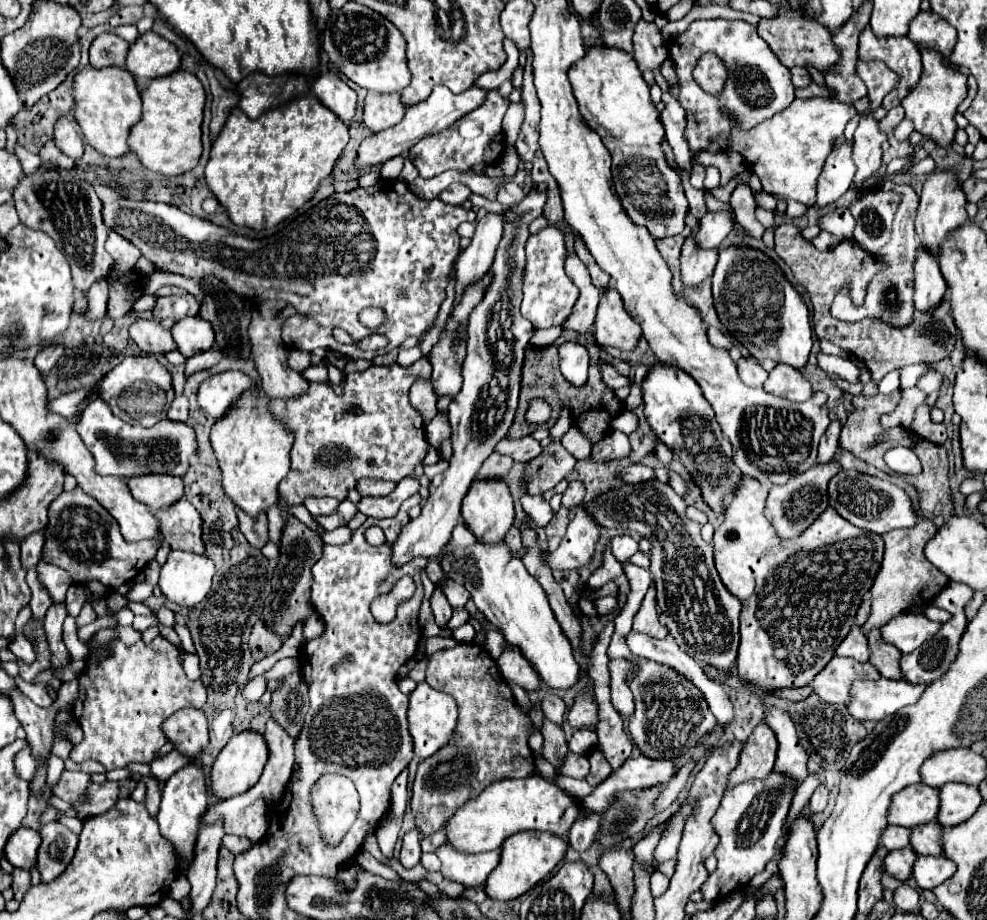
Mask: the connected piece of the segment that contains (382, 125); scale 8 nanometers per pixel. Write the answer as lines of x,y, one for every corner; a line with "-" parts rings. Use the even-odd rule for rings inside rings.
368,93
364,99
364,125
378,133
396,125
404,117
404,105
398,93

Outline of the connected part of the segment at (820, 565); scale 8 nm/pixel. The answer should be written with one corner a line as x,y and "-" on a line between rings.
742,477
740,483
736,485
734,495
732,495
732,499
728,501
728,507
726,507
726,513
724,513
724,521
722,521
720,527
716,527
716,531
714,531
714,565
716,565
716,571
720,573
720,579
722,579
724,587
742,601
742,613
740,613
740,647
738,647
739,675
749,681
754,687
766,691
766,689
776,689
778,685
808,685
808,683
828,665
828,661
834,657
834,649
838,647
838,641
842,641
842,637
846,637
846,633
848,633
848,631
852,629
852,625
854,625
854,613
856,613
856,609
858,609
858,605
860,605
860,589
856,589
856,587
860,587
860,585
852,583
852,581
854,581
854,577
852,577
850,581
846,581
846,583
842,585
840,591
836,591
836,593
830,593
830,591
834,589
836,579
840,581
842,577
850,575
848,571
850,571
852,565
860,565
858,569
864,571
864,573
868,573
868,579
866,579
866,583
864,583
864,587
866,587
866,585
870,583
870,579
874,577
874,573
878,571
878,565
880,565
880,561
882,561
884,541
882,541
880,535
870,533
870,531
864,531
864,529
858,529
856,525
848,523
848,521
842,519
832,507
828,507
828,509
814,521
814,525
810,525
810,529
806,529
806,533
802,533
800,537
790,539
790,541
778,541
778,537
774,537
774,529
770,529
770,523
768,523
766,517
764,517
762,489
768,489
768,487
764,487
760,481
750,479
750,477

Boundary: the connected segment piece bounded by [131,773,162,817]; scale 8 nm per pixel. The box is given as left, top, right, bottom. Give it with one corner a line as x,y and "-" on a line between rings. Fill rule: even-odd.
132,773
132,779
143,781
146,785
146,809
152,813
152,817
158,815
158,807
160,807
160,785
152,779
152,777
145,777
139,773
-
144,777
144,778
140,778

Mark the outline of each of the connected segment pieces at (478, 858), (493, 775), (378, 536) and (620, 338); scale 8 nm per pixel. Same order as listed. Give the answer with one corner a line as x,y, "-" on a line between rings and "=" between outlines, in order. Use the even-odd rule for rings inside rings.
446,843
436,851
436,855
442,861
440,873
450,881
458,881
468,887
484,885
490,871
500,863
500,849
486,853
462,853
=
458,643
452,649
430,655
426,681
434,689
444,691
458,701
460,717
450,743
418,765
412,813
422,837
440,831
458,807
462,807
468,799
478,797
490,783
528,777
534,773
534,759
528,747
528,733
532,729
530,717
516,707
510,687
484,647
476,643
-
448,747
458,749
460,753
442,753
=
378,526
368,528
365,532
365,538
372,546
379,546
386,543
385,535
=
614,287
604,289
594,319
594,337
598,345
612,345
632,351
642,335
638,323
626,313

